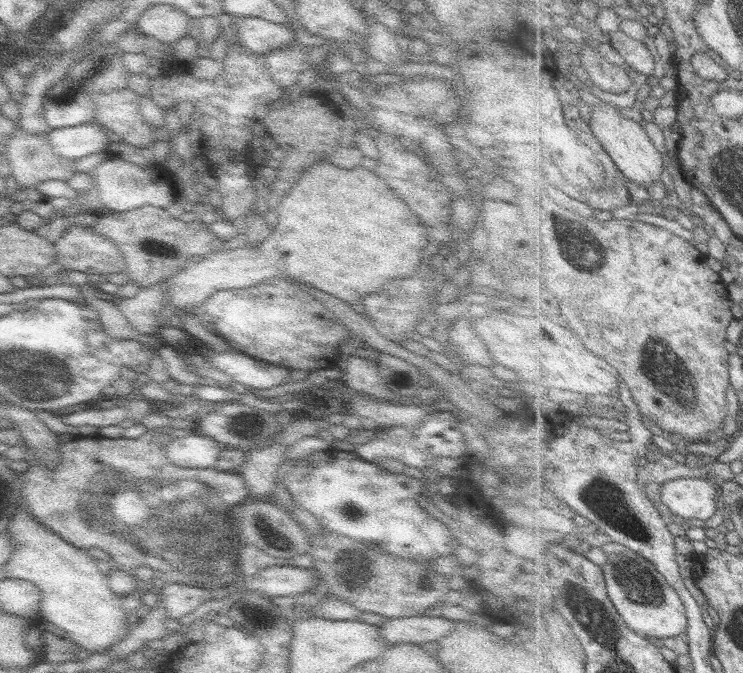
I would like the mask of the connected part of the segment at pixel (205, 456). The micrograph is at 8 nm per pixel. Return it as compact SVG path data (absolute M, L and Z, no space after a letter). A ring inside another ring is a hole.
M175 434L168 443L168 458L182 468L210 468L218 462L225 446L208 435Z

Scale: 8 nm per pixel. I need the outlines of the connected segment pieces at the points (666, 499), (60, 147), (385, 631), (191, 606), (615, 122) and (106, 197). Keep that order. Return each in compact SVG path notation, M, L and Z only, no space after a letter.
M706 477L704 478L679 478L671 480L662 487L660 498L674 515L682 516L684 520L690 524L702 523L714 518L718 514L718 480L712 482Z
M96 121L52 130L49 135L57 157L78 161L84 156L102 153L109 147L109 131Z
M417 615L405 618L390 619L380 632L384 640L392 644L412 642L412 644L437 644L440 638L448 636L454 630L454 621L446 620L443 616Z
M182 583L164 585L155 591L158 600L164 602L167 618L176 618L178 621L191 617L199 606L212 600L210 592L210 589Z
M607 97L591 102L588 121L591 128L595 130L600 143L607 149L620 171L629 180L646 189L656 182L661 182L662 174L666 171L666 162L664 162L664 156L660 154L660 150L648 138L643 121L640 124L638 121L631 120L621 108L610 103Z
M112 155L94 171L96 178L93 191L100 206L107 207L115 213L129 212L150 205L166 210L177 210L172 182L168 178L154 180L154 172L151 174L150 168L140 167Z

